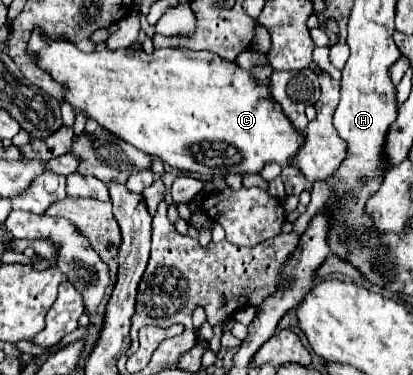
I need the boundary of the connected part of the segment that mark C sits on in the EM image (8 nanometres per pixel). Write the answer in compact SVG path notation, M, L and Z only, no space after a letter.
M34 29L30 41L26 43L26 53L34 57L36 65L46 71L64 91L64 101L72 105L74 113L84 113L86 119L94 119L102 129L110 131L118 139L130 143L132 147L144 151L146 155L156 155L170 167L196 173L220 173L218 167L208 167L196 161L190 151L192 145L202 141L214 143L222 141L238 151L238 159L228 161L228 173L258 173L264 163L278 161L288 165L290 157L296 155L302 147L302 133L294 131L294 125L286 121L278 103L274 103L266 85L258 85L248 71L236 67L236 63L224 61L208 51L190 51L190 49L154 49L150 55L142 49L102 49L92 53L82 53L74 43L64 39L46 39L42 29Z

